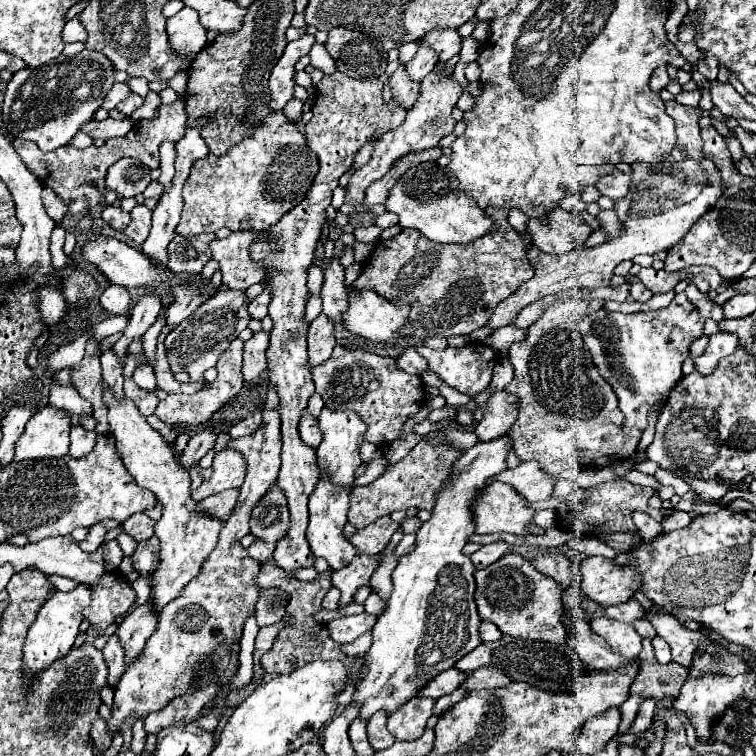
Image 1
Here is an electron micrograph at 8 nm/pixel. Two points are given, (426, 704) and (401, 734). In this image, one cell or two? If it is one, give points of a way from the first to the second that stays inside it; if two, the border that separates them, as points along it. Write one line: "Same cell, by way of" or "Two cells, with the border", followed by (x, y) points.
Same cell, by way of (418, 721)

